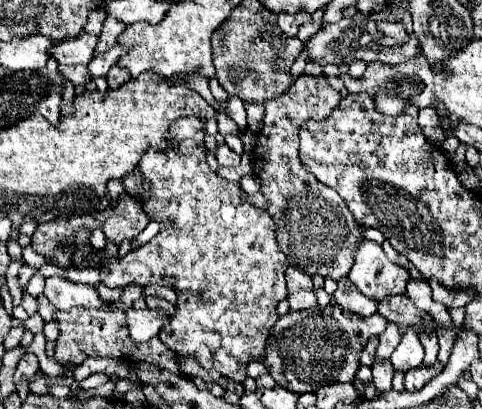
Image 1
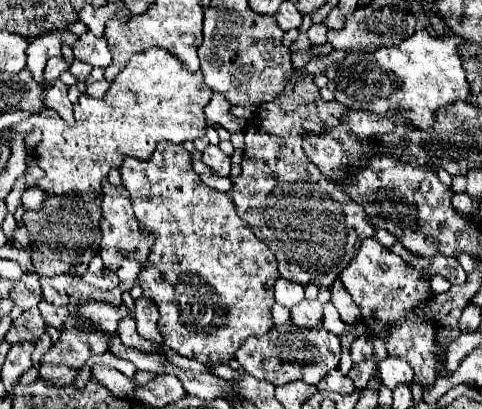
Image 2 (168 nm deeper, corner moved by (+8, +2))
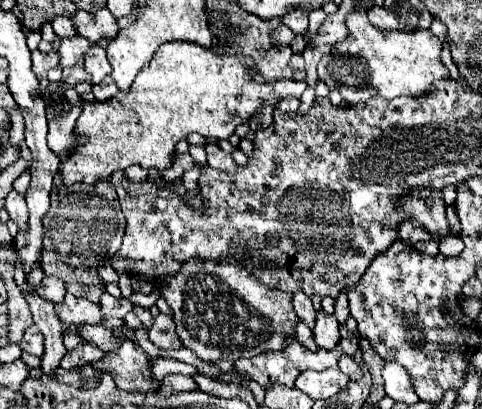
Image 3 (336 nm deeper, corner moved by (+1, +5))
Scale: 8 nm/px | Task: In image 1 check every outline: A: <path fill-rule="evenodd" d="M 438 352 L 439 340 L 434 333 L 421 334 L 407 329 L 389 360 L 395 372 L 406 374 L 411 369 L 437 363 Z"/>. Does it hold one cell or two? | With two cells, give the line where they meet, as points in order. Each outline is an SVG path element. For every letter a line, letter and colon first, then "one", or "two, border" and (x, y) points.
A: two, border (420, 333), (418, 337), (424, 351), (423, 365)

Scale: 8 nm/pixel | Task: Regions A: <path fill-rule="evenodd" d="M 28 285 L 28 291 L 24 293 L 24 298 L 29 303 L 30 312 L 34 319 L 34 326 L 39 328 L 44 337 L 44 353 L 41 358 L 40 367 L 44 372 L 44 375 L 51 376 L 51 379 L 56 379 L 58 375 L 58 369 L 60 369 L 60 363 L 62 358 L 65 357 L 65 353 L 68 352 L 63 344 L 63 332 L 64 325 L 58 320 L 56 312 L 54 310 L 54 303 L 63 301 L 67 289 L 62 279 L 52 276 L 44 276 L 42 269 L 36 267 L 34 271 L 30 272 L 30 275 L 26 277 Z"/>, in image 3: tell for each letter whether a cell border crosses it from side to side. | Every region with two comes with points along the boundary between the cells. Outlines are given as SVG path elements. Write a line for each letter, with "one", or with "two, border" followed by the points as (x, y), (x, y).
A: two, border (44, 276), (35, 291), (43, 298), (54, 302)

